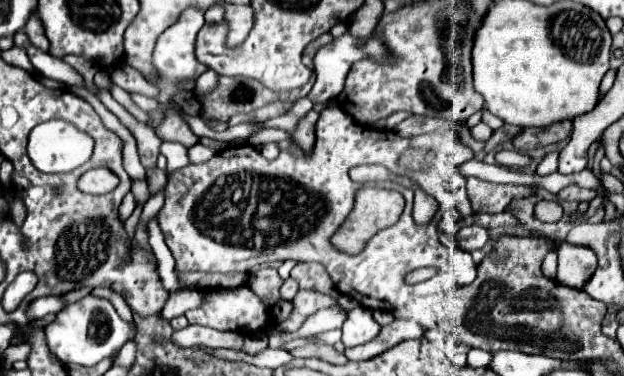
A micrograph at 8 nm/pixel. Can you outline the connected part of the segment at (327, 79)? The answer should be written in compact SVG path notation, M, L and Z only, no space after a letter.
M345 33L337 37L331 45L325 45L315 55L315 75L317 81L309 93L313 103L325 103L339 95L345 85L345 77L353 63L361 59L383 61L389 51L381 39L369 39L363 47L355 47L357 37Z

